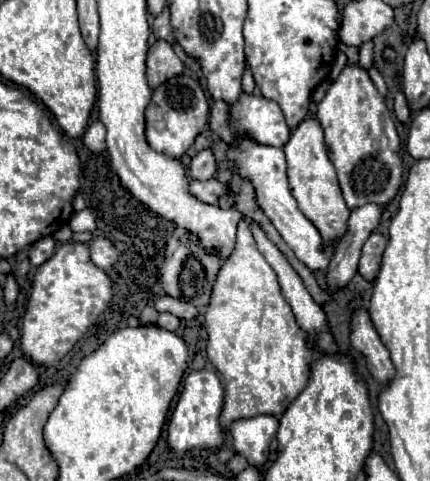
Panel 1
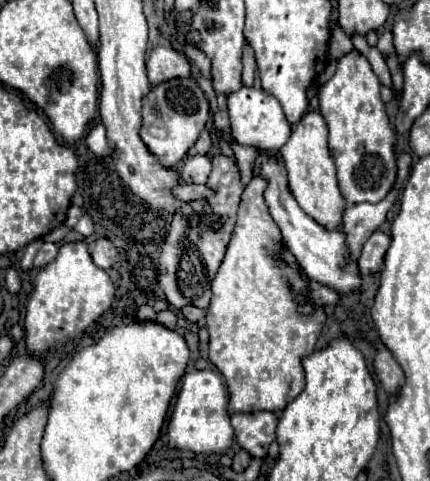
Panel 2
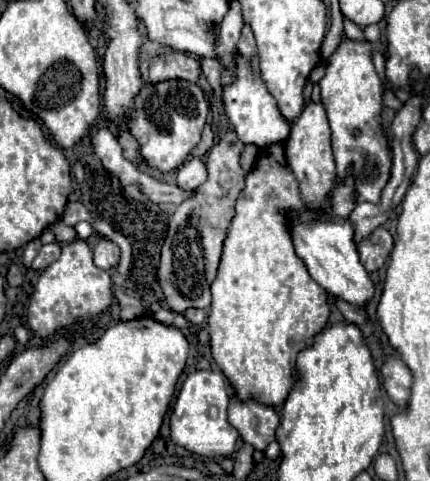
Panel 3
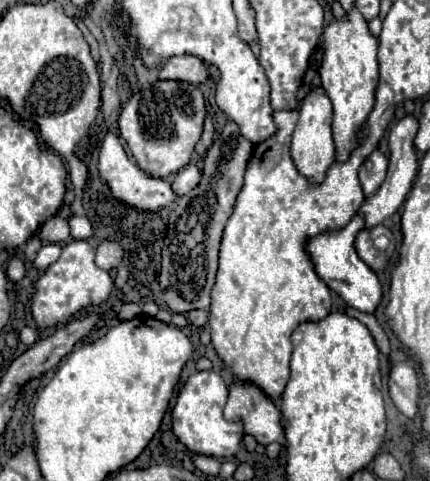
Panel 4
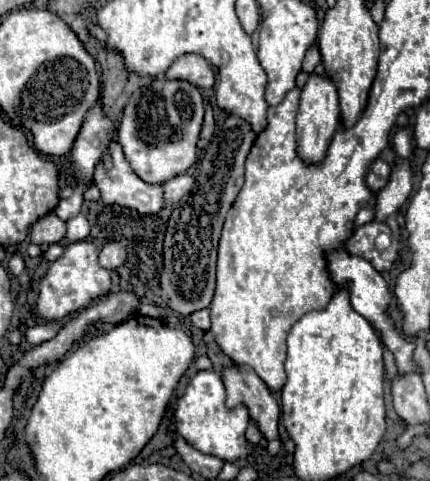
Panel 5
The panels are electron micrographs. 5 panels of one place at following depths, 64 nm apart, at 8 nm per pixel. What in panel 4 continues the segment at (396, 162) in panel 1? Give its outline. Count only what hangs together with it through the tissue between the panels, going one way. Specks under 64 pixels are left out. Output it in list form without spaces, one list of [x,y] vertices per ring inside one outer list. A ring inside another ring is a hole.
[[[352,8],[346,12],[346,20],[334,20],[324,28],[324,42],[322,42],[324,58],[318,68],[322,86],[328,92],[332,106],[334,106],[334,142],[336,152],[342,160],[348,158],[348,152],[356,146],[356,132],[362,128],[364,120],[368,118],[370,110],[374,108],[376,84],[378,84],[378,38],[370,32],[366,18]],[[374,150],[360,168],[360,184],[366,196],[376,194],[376,190],[386,178],[386,172],[388,172],[388,158],[380,150]]]

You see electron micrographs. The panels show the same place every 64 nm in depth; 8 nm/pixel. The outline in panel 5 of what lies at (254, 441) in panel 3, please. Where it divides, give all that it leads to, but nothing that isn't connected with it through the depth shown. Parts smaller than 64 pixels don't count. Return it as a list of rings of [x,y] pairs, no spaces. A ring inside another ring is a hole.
[[[240,364],[224,366],[222,382],[228,394],[226,400],[228,408],[234,408],[236,404],[248,406],[250,418],[258,422],[262,436],[266,436],[268,440],[280,438],[278,434],[280,406],[272,396],[270,388],[250,366],[240,366]]]

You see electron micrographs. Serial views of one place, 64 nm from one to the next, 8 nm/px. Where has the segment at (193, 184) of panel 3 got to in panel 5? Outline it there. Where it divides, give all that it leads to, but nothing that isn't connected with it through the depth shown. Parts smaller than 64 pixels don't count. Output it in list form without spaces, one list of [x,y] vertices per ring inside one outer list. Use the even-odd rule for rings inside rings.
[[[180,174],[180,176],[174,176],[172,180],[164,182],[162,184],[162,188],[164,188],[164,202],[166,204],[178,202],[180,198],[184,198],[192,190],[192,184],[194,184],[194,178],[190,174]]]

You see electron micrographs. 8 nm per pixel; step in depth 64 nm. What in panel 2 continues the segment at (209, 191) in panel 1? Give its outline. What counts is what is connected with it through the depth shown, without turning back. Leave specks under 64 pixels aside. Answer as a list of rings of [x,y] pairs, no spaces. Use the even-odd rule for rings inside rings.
[[[178,184],[172,190],[174,198],[178,198],[180,202],[192,202],[192,200],[204,200],[208,196],[212,196],[212,192],[208,192],[206,186],[202,184]]]

